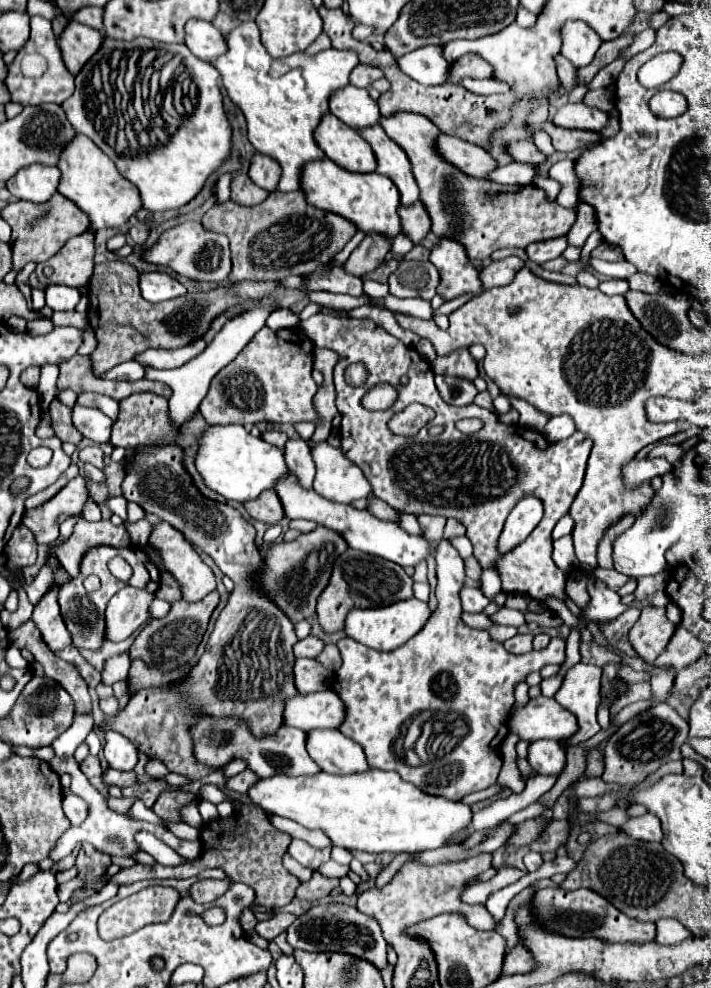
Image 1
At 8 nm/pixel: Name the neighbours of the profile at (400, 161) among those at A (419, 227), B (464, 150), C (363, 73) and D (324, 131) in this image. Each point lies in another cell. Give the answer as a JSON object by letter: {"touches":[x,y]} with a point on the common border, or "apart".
{"A":{"touches":[410,203]},"B":"apart","C":"apart","D":{"touches":[369,147]}}

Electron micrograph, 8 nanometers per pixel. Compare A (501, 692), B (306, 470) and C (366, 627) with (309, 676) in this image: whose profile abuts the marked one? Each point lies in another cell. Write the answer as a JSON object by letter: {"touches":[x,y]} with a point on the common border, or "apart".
{"A":{"touches":[330,680]},"B":"apart","C":"apart"}

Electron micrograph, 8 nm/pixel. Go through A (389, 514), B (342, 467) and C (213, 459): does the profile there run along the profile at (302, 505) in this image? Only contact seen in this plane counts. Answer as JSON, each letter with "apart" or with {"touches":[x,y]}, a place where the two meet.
{"A":{"touches":[381,519]},"B":{"touches":[329,499]},"C":{"touches":[279,479]}}

